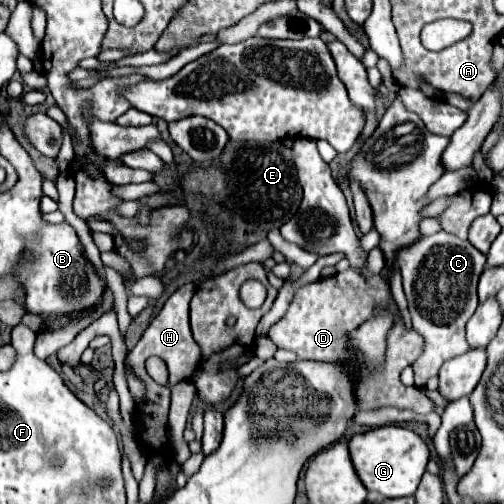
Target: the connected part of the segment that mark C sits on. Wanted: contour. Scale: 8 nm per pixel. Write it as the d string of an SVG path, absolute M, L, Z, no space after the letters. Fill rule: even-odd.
M442 230L432 236L422 236L408 248L400 248L396 252L396 262L402 270L402 282L414 330L420 332L426 342L422 356L412 364L416 386L422 388L426 386L428 378L438 376L440 366L448 358L460 356L470 348L464 326L478 306L476 284L486 266L486 256L468 240L460 240Z

